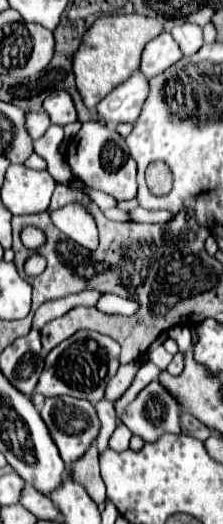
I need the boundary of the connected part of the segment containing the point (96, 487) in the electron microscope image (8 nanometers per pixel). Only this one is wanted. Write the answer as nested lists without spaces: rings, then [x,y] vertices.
[[[96,445],[90,447],[90,451],[86,451],[78,463],[74,463],[70,467],[70,477],[74,477],[76,483],[80,483],[86,493],[90,495],[90,499],[94,503],[104,503],[106,499],[106,487],[104,487],[104,481],[100,477],[100,467],[98,467],[98,451],[96,451]]]

